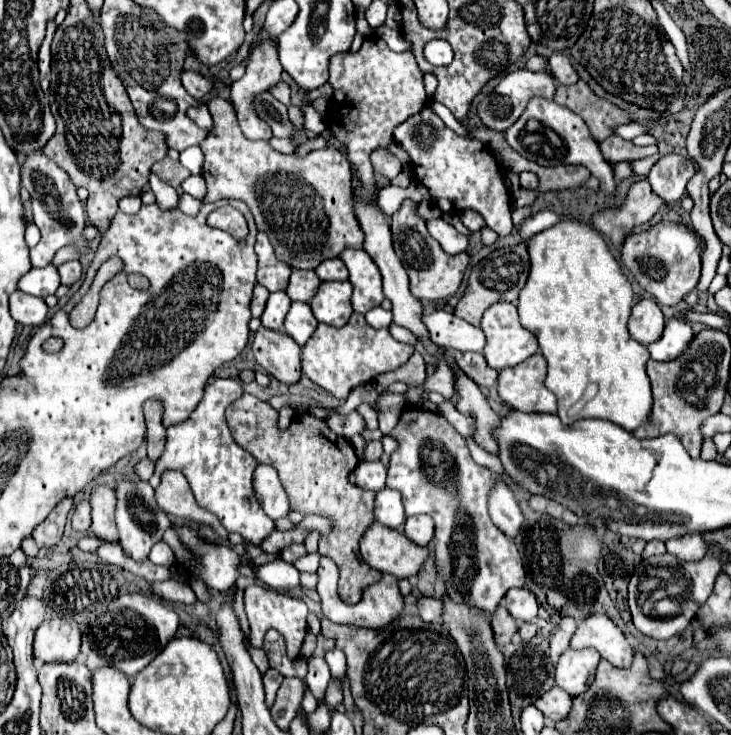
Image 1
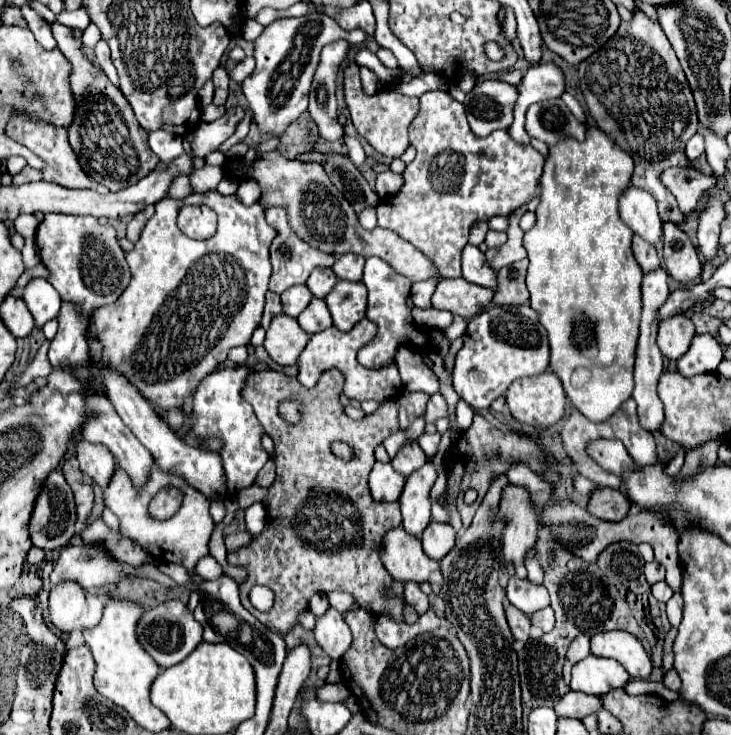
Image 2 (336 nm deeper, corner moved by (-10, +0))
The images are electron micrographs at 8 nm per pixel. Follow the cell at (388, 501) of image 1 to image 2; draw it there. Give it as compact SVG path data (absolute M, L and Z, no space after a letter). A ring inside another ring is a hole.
M426 462L420 470L416 470L412 476L406 478L406 486L400 496L400 508L402 508L402 526L408 534L422 536L426 526L432 522L430 490L436 478L438 472L432 462Z

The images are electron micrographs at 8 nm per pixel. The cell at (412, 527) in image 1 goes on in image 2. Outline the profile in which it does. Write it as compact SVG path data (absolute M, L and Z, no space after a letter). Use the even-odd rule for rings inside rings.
M430 522L422 534L422 546L432 560L440 562L444 554L448 554L448 550L454 546L454 528L450 524Z

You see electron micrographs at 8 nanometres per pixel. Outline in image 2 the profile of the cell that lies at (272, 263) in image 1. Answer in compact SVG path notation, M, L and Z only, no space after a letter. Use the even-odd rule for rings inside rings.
M266 208L266 222L276 230L276 238L272 240L270 246L270 262L272 262L272 278L270 278L270 290L276 294L282 294L286 288L294 286L294 284L306 284L310 272L318 266L326 266L330 268L336 258L332 258L332 254L326 254L318 248L312 248L308 242L304 242L302 238L296 236L296 232L290 228L288 224L288 216L284 208Z

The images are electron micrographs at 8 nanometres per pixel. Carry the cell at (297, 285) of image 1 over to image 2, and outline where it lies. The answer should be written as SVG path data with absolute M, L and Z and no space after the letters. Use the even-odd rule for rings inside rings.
M316 268L316 270L310 274L306 286L310 288L310 292L312 292L316 298L326 298L326 294L334 288L336 282L338 282L338 278L336 278L336 274L332 272L332 268Z

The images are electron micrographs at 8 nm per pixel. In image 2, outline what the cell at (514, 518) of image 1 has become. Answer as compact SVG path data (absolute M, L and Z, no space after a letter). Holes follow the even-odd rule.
M528 304L520 306L492 306L468 322L464 332L464 346L456 354L454 390L476 412L484 412L502 396L508 386L526 376L538 376L548 370L550 346L544 326Z

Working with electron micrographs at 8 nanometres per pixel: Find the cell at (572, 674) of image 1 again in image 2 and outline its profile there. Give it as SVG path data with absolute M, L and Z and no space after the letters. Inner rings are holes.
M590 654L572 668L570 688L602 696L614 688L626 686L628 680L628 672L618 662L612 662L608 658L596 658L594 654Z

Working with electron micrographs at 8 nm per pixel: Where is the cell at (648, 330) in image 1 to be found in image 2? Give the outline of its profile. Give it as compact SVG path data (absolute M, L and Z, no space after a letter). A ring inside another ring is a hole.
M678 314L678 316L666 318L660 324L658 346L668 360L678 360L682 358L684 352L688 352L694 336L696 336L696 330L694 330L692 320L686 318L684 314Z

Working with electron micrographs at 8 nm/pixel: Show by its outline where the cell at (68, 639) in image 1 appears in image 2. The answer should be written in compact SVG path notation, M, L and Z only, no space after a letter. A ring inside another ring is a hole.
M60 582L50 590L50 620L62 632L72 632L74 628L84 630L84 628L96 626L102 618L102 608L104 608L104 598L84 590L76 582Z

